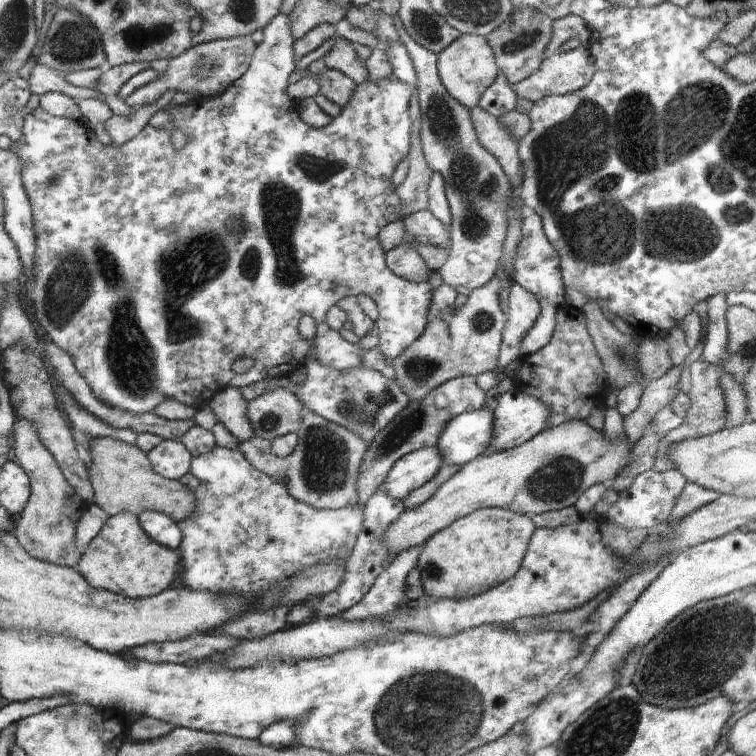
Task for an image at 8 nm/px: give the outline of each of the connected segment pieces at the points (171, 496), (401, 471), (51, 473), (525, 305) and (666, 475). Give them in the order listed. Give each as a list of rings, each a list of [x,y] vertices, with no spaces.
[[[92,437],[89,440],[88,470],[95,488],[95,503],[108,516],[129,512],[137,517],[144,511],[164,513],[176,522],[189,517],[195,509],[194,491],[176,479],[167,479],[153,470],[147,453],[135,444],[114,437]]]
[[[424,447],[399,458],[389,470],[379,490],[390,498],[403,501],[413,490],[425,485],[442,466],[436,447]]]
[[[19,418],[19,421],[16,421],[13,445],[16,446],[16,462],[31,478],[31,501],[27,502],[16,522],[16,528],[11,533],[16,535],[32,558],[61,567],[76,568],[82,558],[82,551],[76,544],[76,530],[88,503],[76,495],[76,491],[68,484],[58,463],[44,448],[36,427],[28,419]]]
[[[512,282],[509,292],[509,309],[507,323],[502,331],[502,342],[497,360],[497,371],[506,379],[507,367],[516,360],[521,360],[521,342],[526,333],[534,326],[539,317],[541,306],[538,299],[522,288],[517,282]]]
[[[676,468],[641,472],[624,493],[618,493],[618,501],[606,512],[606,518],[600,521],[612,521],[625,529],[638,527],[651,530],[659,524],[668,522],[673,506],[676,506],[676,501],[687,481],[687,478]]]

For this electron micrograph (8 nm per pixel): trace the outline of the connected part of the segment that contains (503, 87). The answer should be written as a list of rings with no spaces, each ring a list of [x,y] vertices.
[[[500,74],[495,81],[479,96],[478,106],[498,118],[515,109],[519,96],[510,86],[507,78]]]

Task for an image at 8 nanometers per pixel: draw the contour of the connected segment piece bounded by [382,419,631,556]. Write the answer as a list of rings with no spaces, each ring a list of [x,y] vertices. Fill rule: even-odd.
[[[574,419],[568,422],[563,422],[555,427],[545,428],[543,431],[540,431],[534,438],[531,438],[529,441],[526,441],[524,444],[517,446],[513,449],[508,449],[500,452],[484,453],[479,454],[476,458],[473,458],[470,462],[467,462],[461,469],[449,478],[446,482],[443,482],[440,485],[440,488],[432,495],[432,498],[429,498],[424,504],[417,506],[416,508],[407,509],[404,511],[400,518],[396,519],[396,522],[393,522],[385,534],[385,542],[383,546],[385,549],[390,549],[396,556],[401,550],[416,546],[423,545],[431,538],[433,534],[436,534],[439,530],[450,526],[453,522],[456,522],[459,518],[470,514],[472,511],[484,508],[484,507],[500,507],[506,510],[511,510],[515,513],[525,514],[529,516],[539,515],[548,511],[559,511],[560,509],[571,507],[575,502],[584,494],[584,491],[590,486],[595,485],[596,483],[606,482],[606,480],[612,480],[617,474],[627,465],[629,458],[631,456],[631,450],[628,449],[626,445],[627,442],[624,439],[617,441],[616,439],[611,439],[605,437],[603,431],[598,431],[593,427],[590,427],[586,421],[580,419]]]

